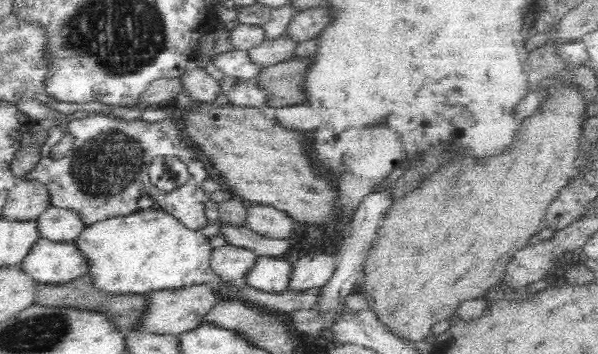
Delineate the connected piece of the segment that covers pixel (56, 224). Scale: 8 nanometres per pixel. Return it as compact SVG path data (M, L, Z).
M49 206L46 210L37 220L43 239L73 242L87 227L81 215L71 209Z

